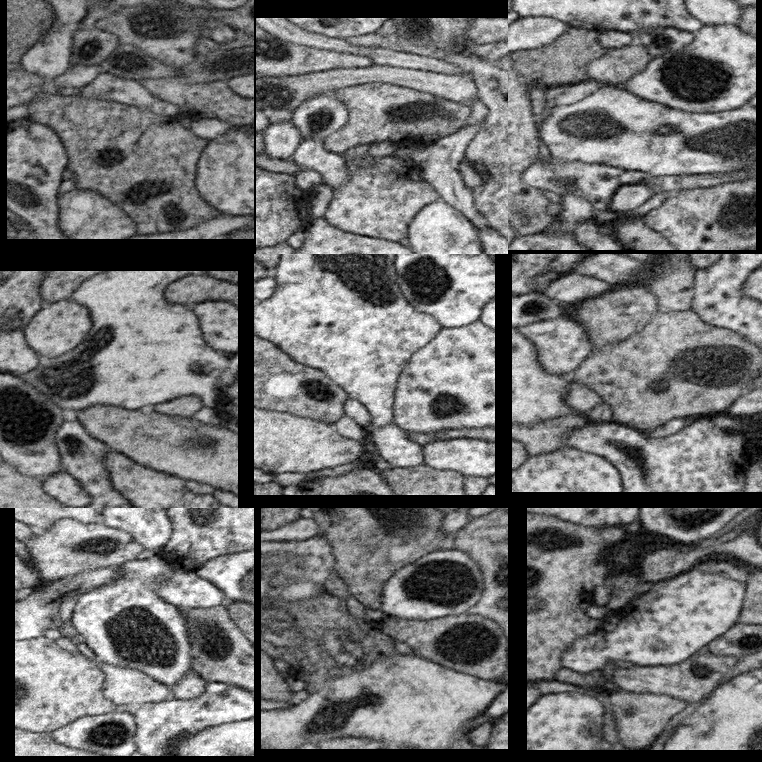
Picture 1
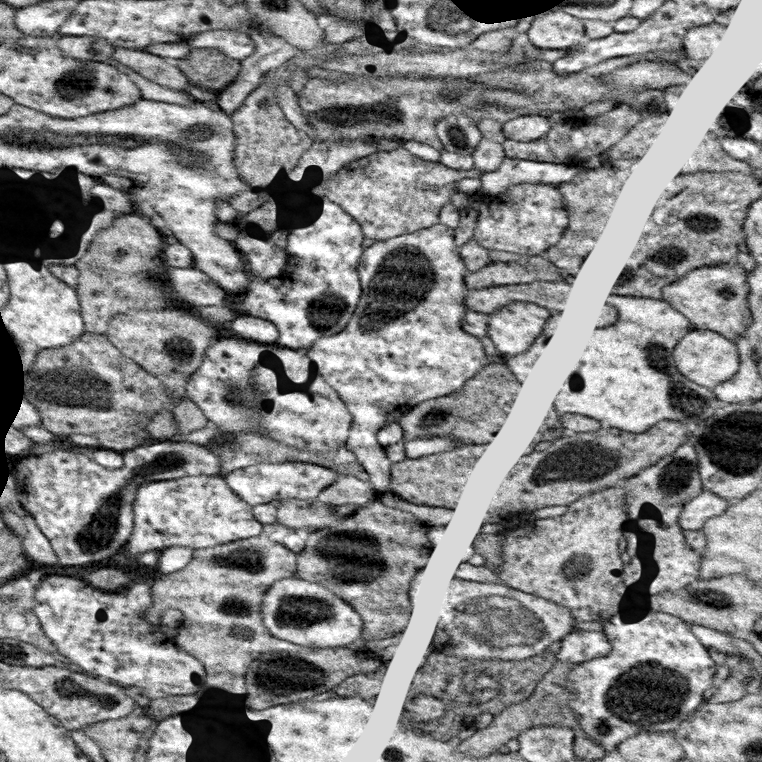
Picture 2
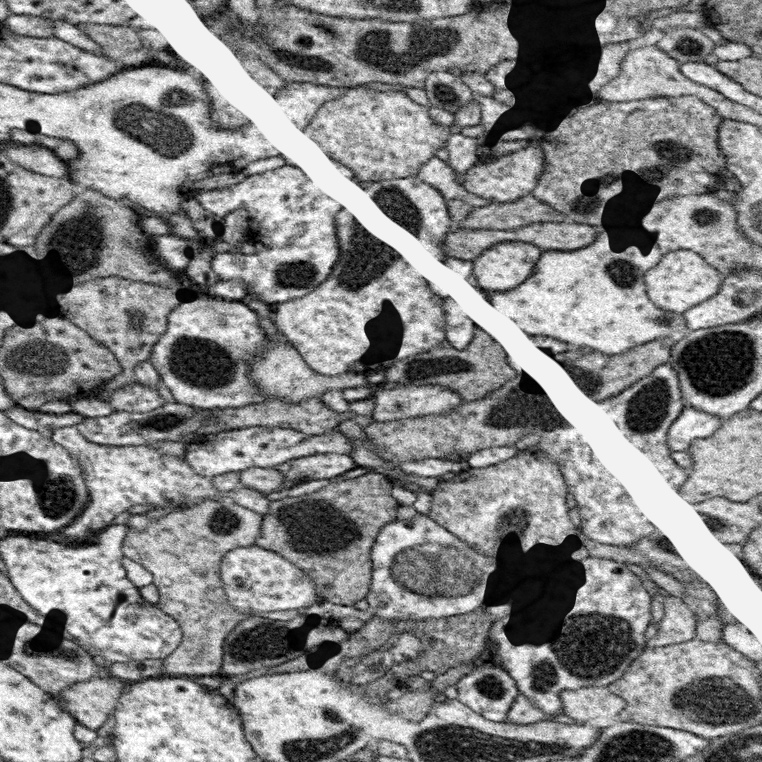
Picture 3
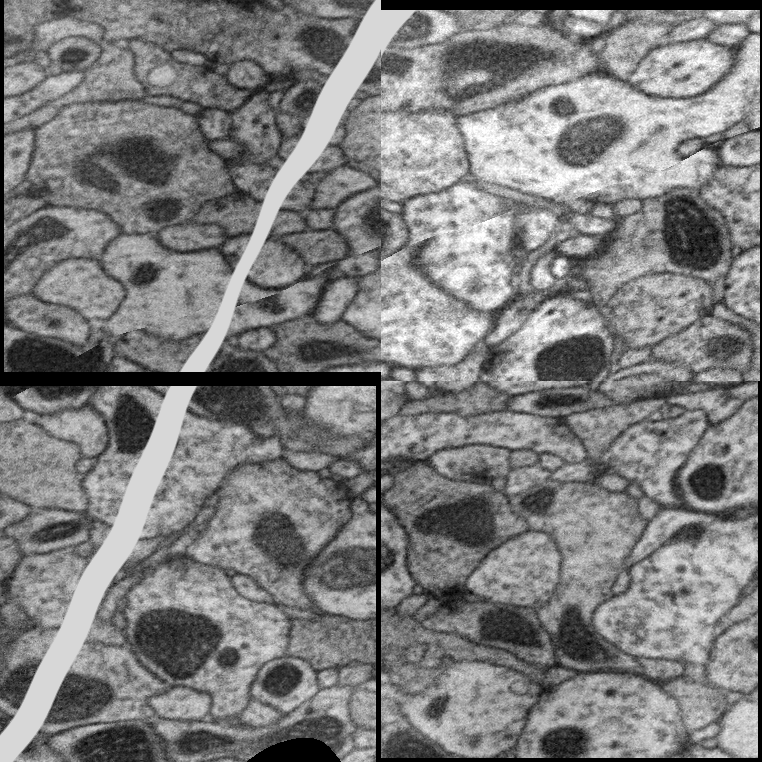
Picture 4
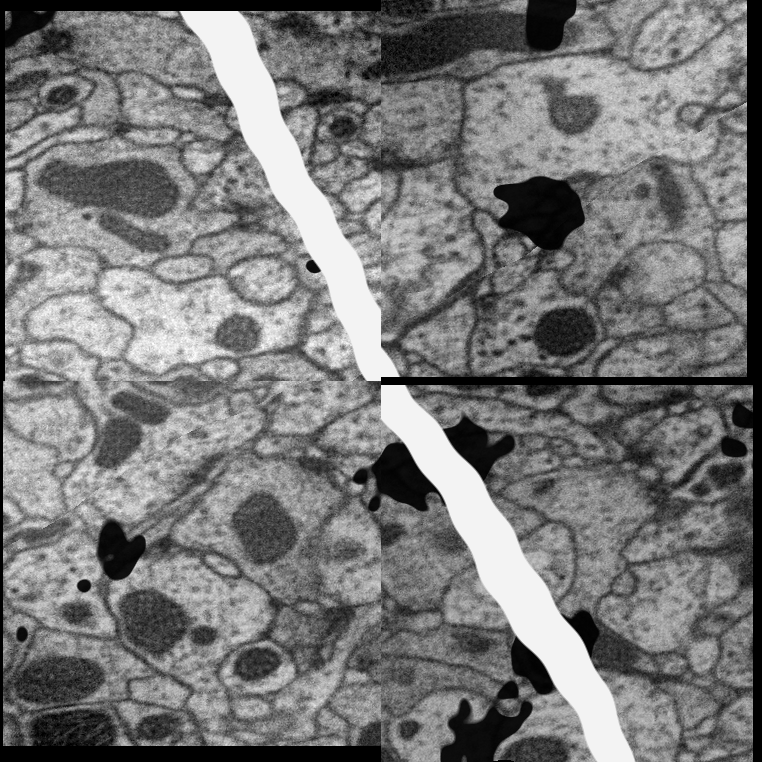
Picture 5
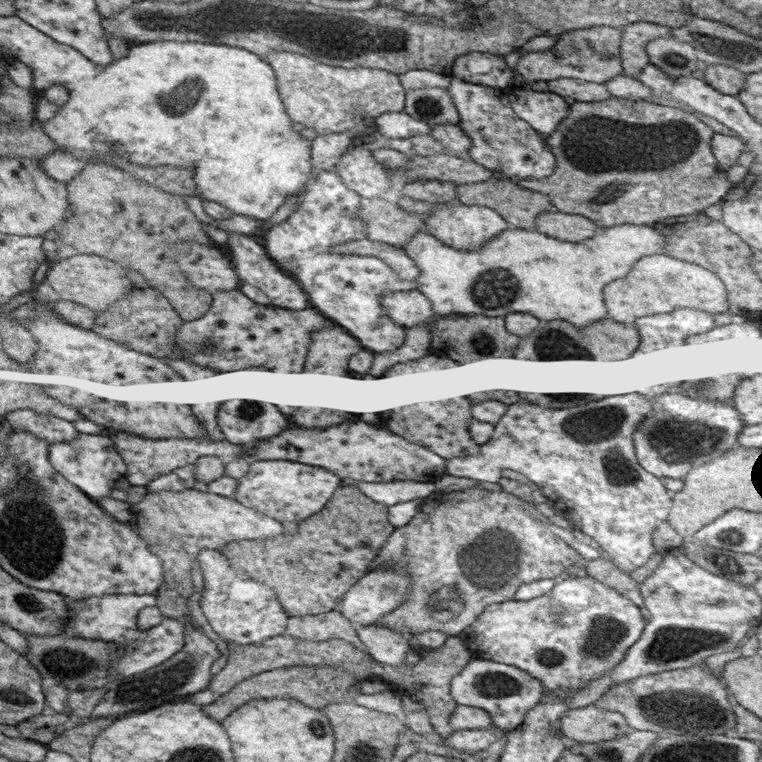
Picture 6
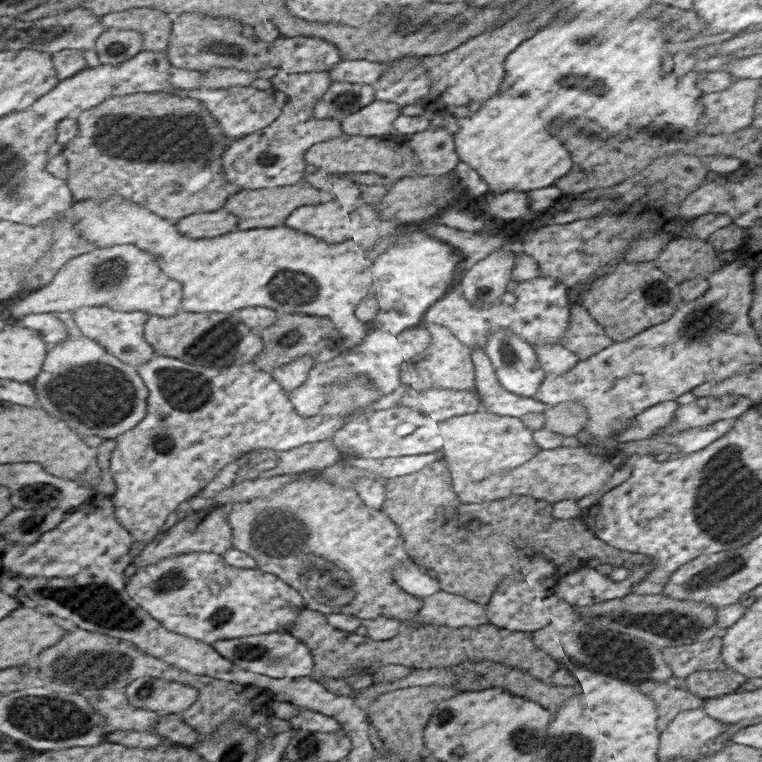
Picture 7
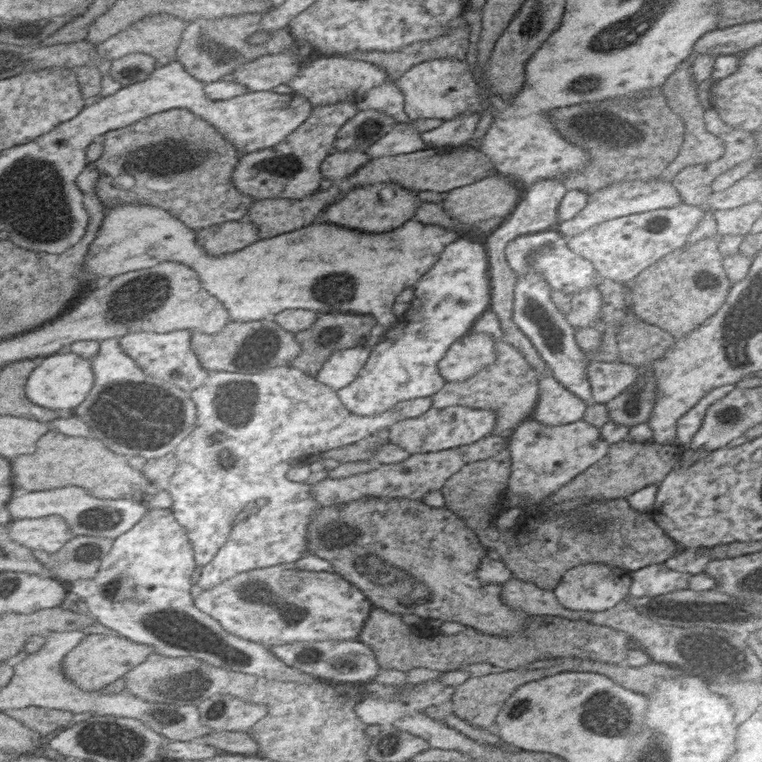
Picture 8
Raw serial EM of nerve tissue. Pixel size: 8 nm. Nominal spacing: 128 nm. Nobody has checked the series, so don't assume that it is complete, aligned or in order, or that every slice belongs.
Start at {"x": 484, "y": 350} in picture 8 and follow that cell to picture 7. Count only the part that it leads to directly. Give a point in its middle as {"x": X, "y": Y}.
{"x": 408, "y": 345}

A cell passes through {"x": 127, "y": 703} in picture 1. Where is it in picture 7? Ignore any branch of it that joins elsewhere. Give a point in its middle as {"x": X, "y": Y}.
{"x": 166, "y": 697}

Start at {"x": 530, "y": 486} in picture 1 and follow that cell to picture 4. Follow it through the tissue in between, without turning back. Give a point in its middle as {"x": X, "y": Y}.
{"x": 651, "y": 453}

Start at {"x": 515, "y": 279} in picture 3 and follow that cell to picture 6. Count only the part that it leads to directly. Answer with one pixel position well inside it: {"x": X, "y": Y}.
{"x": 467, "y": 227}

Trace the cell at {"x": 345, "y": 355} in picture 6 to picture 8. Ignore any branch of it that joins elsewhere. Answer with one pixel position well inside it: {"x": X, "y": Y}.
{"x": 509, "y": 387}

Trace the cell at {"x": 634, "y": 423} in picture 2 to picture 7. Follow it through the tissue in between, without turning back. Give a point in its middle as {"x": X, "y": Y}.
{"x": 223, "y": 275}

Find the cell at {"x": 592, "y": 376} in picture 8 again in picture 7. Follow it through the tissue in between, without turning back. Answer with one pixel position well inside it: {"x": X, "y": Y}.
{"x": 708, "y": 338}

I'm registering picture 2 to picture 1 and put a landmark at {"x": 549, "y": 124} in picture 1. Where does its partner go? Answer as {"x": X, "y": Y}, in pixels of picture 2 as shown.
{"x": 222, "y": 138}

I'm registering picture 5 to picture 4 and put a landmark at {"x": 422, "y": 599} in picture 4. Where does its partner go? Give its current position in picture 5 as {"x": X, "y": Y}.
{"x": 381, "y": 613}

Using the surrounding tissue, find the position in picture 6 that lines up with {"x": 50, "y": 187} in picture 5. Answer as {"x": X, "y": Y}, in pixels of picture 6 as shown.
{"x": 690, "y": 149}

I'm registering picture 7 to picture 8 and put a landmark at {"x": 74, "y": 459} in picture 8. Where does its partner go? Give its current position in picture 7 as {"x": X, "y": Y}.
{"x": 26, "y": 433}

